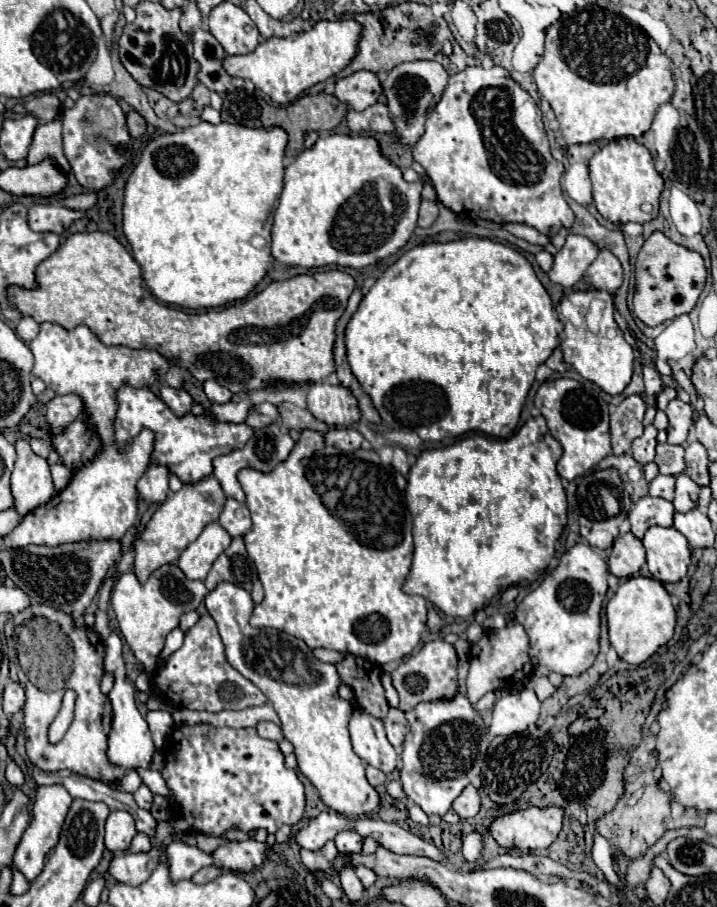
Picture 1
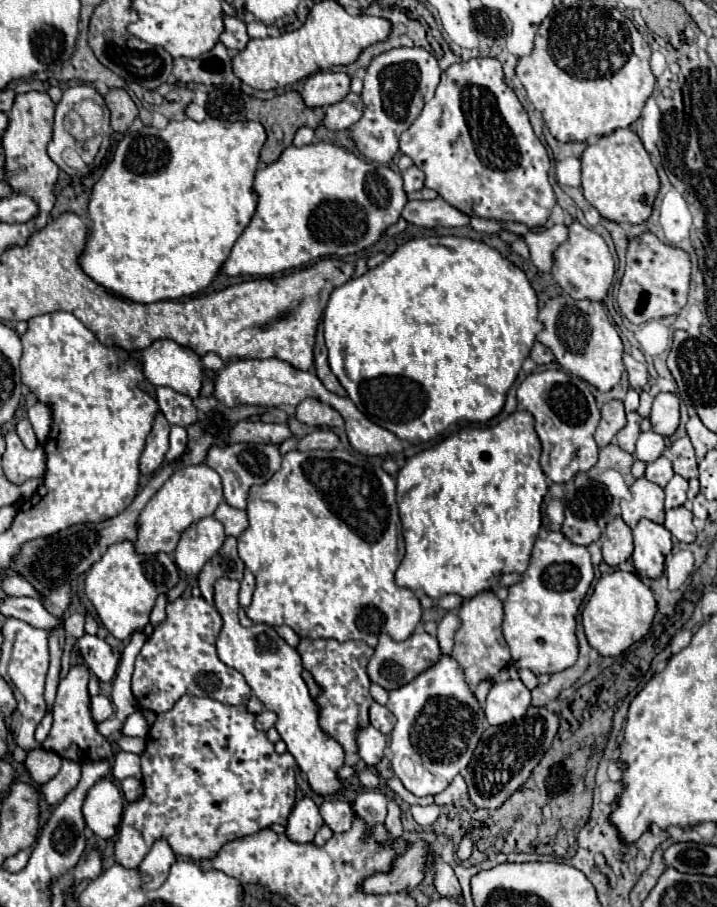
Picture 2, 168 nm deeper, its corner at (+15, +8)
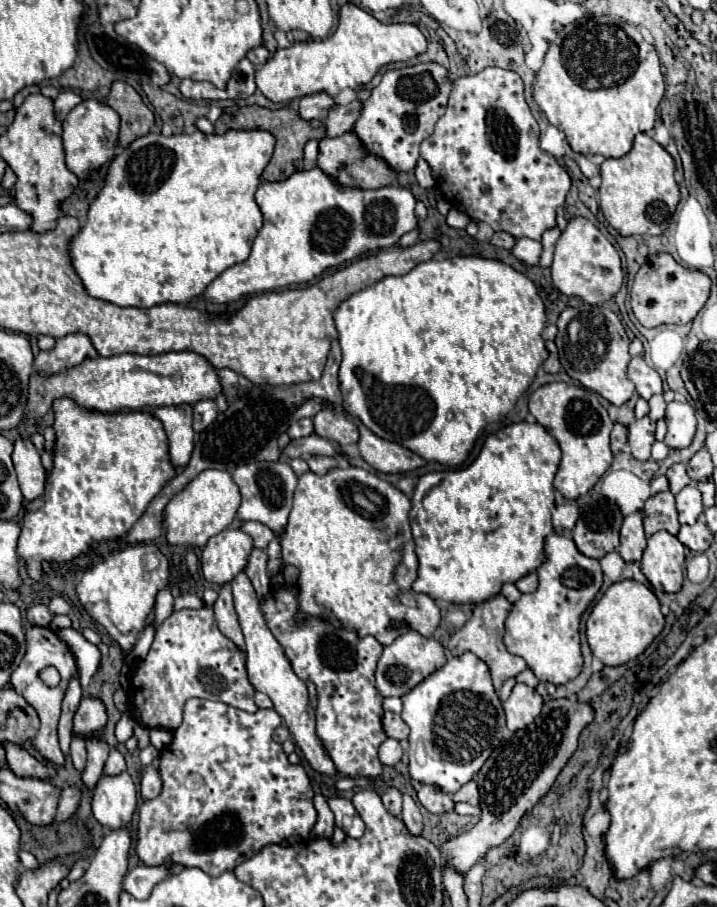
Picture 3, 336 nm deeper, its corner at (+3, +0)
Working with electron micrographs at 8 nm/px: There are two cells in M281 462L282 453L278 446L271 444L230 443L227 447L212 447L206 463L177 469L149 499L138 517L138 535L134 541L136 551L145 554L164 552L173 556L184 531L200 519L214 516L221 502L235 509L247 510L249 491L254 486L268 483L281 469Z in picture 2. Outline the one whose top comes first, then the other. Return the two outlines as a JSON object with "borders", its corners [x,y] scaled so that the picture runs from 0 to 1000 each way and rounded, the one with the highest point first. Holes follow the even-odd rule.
{"borders":[[[[321,488],[317,493],[296,493],[287,505],[287,513],[303,519],[308,526],[312,553],[321,559],[333,562],[344,562],[344,549],[347,541],[354,536],[368,536],[381,527],[381,523],[392,517],[393,499],[388,492],[374,492],[358,488]]],[[[287,510],[247,517],[197,563],[191,576],[191,595],[187,596],[190,607],[202,611],[229,609],[241,613],[257,585],[279,572],[298,569],[308,553],[312,553],[312,541],[303,519]]]]}

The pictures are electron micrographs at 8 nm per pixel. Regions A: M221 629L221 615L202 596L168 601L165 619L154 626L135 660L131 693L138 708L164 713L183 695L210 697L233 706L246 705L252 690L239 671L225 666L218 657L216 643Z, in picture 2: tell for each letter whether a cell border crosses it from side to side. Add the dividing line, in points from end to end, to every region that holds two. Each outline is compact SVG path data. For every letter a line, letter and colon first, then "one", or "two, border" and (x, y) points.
A: one

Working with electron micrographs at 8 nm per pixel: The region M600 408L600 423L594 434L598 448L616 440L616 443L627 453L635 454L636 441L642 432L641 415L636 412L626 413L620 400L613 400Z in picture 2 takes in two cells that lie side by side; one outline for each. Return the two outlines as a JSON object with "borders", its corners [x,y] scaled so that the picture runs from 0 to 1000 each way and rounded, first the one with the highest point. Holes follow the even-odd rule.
{"borders":[[[[851,441],[835,450],[838,460],[828,483],[834,494],[841,494],[856,485],[861,476],[872,471],[874,464],[870,445],[865,441]]],[[[887,454],[873,455],[873,469],[861,476],[856,485],[859,488],[874,499],[886,501],[887,486],[891,483],[891,479],[895,476],[894,470],[894,458]]]]}

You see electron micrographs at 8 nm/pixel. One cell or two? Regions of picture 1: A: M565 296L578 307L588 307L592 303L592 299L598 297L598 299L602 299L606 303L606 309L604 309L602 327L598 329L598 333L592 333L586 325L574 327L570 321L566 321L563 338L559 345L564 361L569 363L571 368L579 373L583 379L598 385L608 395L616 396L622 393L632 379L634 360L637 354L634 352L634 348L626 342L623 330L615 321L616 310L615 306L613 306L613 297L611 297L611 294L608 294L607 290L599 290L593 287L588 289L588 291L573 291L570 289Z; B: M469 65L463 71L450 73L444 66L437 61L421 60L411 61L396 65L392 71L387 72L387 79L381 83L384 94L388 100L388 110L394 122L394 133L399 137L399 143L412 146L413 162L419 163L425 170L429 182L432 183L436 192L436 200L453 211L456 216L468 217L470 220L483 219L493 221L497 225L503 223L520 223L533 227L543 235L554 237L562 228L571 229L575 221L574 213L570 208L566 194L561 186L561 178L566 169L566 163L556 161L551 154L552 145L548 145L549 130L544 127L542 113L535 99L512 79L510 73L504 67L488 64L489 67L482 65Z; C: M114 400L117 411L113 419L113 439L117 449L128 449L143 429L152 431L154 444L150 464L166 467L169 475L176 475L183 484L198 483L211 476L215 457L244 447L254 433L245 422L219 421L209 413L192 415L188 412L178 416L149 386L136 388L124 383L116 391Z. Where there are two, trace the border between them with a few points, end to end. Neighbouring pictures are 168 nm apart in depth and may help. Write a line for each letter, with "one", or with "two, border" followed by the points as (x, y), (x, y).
A: one
B: two, border (450, 73), (439, 101), (425, 118), (423, 133), (412, 147)
C: one

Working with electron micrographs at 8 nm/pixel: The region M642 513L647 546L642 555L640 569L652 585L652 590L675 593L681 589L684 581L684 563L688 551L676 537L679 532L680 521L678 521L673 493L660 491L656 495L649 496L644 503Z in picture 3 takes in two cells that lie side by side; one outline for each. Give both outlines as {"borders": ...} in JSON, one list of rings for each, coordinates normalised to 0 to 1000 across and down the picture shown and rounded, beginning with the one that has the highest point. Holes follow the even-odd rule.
{"borders":[[[[921,541],[915,546],[905,547],[898,555],[895,566],[901,593],[916,588],[916,585],[930,585],[930,588],[944,591],[948,574],[946,574],[939,544]]],[[[916,585],[901,593],[893,627],[914,653],[941,654],[954,641],[955,601],[930,585]]]]}

